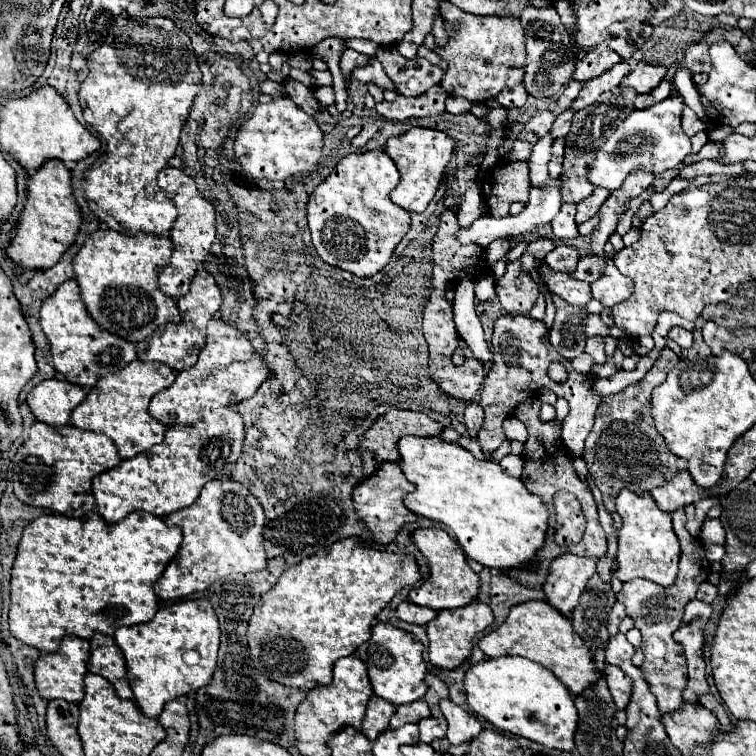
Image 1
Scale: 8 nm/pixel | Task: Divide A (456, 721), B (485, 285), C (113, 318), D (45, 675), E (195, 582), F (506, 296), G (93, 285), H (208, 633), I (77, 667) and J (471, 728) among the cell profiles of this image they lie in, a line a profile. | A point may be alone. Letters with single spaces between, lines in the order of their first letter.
A J
B
C G
D I
E
F
H

